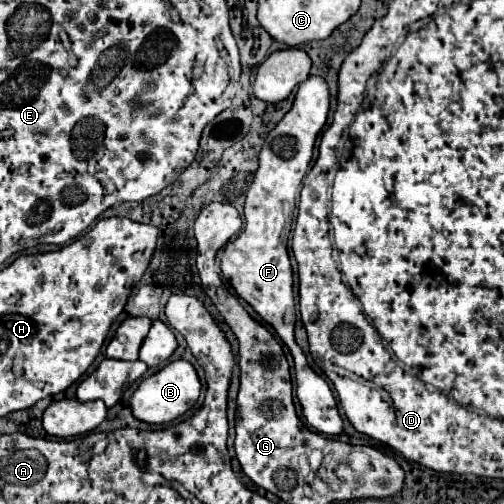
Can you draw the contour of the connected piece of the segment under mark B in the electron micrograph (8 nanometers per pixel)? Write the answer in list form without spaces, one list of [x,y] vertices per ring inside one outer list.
[[[171,361],[161,371],[141,381],[141,385],[131,397],[131,411],[139,421],[145,421],[149,425],[163,425],[187,413],[195,405],[199,395],[201,395],[201,381],[195,367],[189,361]]]

